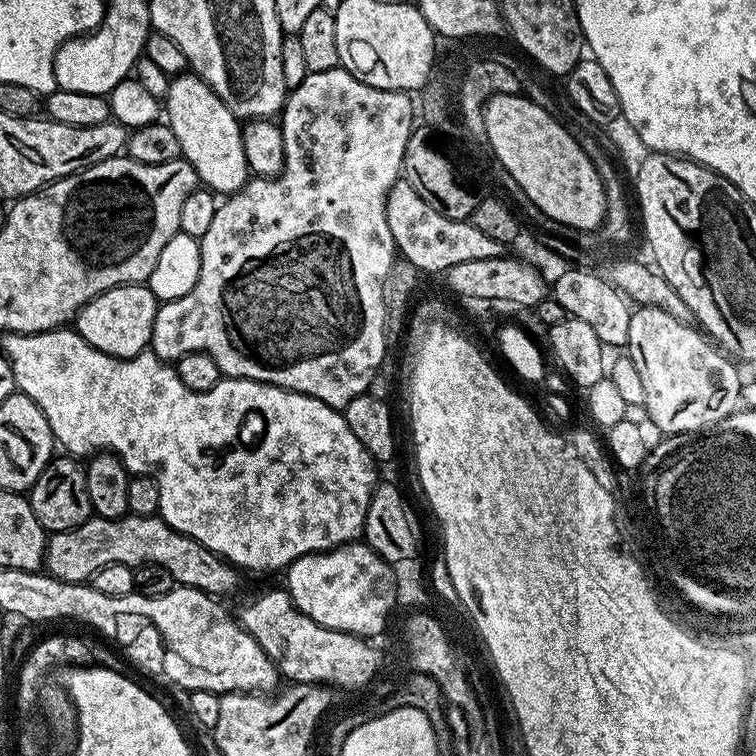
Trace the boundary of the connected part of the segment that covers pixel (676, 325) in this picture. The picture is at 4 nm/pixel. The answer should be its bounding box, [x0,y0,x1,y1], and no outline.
[626,306,742,436]

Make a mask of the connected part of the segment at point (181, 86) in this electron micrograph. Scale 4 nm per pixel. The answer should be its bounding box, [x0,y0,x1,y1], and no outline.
[166,74,250,194]

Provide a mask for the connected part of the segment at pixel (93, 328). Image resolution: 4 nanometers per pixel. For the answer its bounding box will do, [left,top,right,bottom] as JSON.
[74,283,158,360]

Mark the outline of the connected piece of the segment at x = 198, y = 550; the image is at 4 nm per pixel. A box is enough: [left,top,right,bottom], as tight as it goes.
[44,515,241,598]

